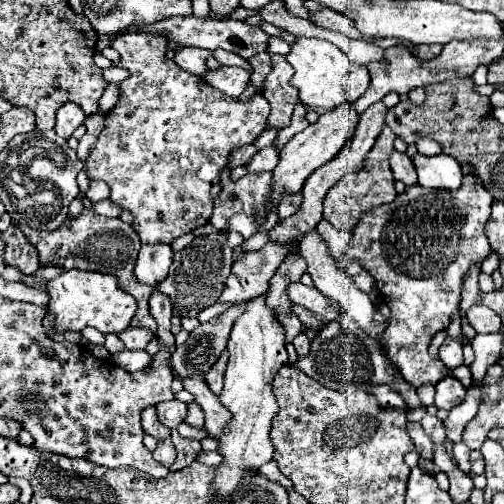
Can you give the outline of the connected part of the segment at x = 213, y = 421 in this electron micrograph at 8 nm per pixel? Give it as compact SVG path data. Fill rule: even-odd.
M202 377L184 379L182 383L184 383L184 389L188 389L196 397L196 403L204 409L204 417L206 417L204 427L208 435L212 435L216 441L222 439L224 427L232 419L232 413L220 403L220 397L210 391L210 387L204 383Z

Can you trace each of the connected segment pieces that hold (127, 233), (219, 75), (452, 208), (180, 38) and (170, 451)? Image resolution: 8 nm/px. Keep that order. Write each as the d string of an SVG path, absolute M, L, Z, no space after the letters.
M82 209L82 213L76 219L66 219L66 223L58 231L36 231L30 227L22 227L30 243L36 245L40 263L42 265L62 265L64 269L88 269L88 271L102 271L102 273L114 273L118 277L118 285L134 295L138 301L138 311L132 319L132 327L148 327L156 333L156 321L148 311L148 297L152 287L138 283L134 279L134 263L136 255L140 251L140 237L134 231L132 225L124 223L122 219L112 219L104 215L96 215L92 209Z
M220 67L218 71L210 71L208 75L206 75L206 81L214 87L214 89L218 89L218 91L222 91L224 95L228 95L228 97L238 97L244 89L246 89L246 85L250 83L250 73L246 71L246 69L232 69L232 67Z
M464 175L458 191L424 189L420 185L406 187L394 203L368 211L354 229L348 257L356 259L370 275L378 275L376 283L390 307L390 323L380 335L382 347L390 359L414 387L424 383L436 385L448 375L448 369L436 369L428 355L432 337L446 329L458 311L462 285L474 265L480 265L488 253L486 223L490 219L492 195Z
M172 17L172 19L160 19L158 23L152 23L152 25L144 25L144 27L136 27L136 25L130 25L126 31L148 31L148 33L166 33L166 37L172 41L172 43L182 43L182 45L190 45L190 47L202 47L202 49L208 49L208 51L216 51L216 49L224 49L224 51L230 51L230 53L236 53L244 59L252 57L252 55L258 55L260 51L264 51L268 47L268 39L270 35L266 35L260 27L252 27L252 25L246 25L242 21L234 21L234 19L228 19L228 21L214 21L214 19L200 19L200 17Z
M164 439L164 441L158 443L158 447L156 447L156 451L154 451L154 459L156 459L158 463L166 465L166 467L170 467L170 465L174 463L174 459L176 459L176 449L174 449L174 445L172 445L170 439Z

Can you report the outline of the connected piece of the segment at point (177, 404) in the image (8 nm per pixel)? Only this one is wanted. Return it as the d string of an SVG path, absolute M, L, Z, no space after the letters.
M178 399L158 403L156 407L158 407L158 419L170 429L176 429L184 421L184 417L188 415L188 403L182 403Z

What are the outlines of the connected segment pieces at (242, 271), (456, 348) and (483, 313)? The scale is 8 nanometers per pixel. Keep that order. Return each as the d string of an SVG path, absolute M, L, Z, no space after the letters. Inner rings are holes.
M268 243L258 251L242 253L232 265L232 273L226 279L220 301L236 305L240 301L266 293L270 277L288 255L286 251L290 251L288 245Z
M446 339L444 345L440 347L440 359L442 363L452 371L456 367L460 367L464 363L464 357L462 357L462 345L454 339Z
M474 305L472 309L468 309L466 319L476 329L476 333L498 331L500 327L500 317L494 311L490 311L490 307L486 305Z

